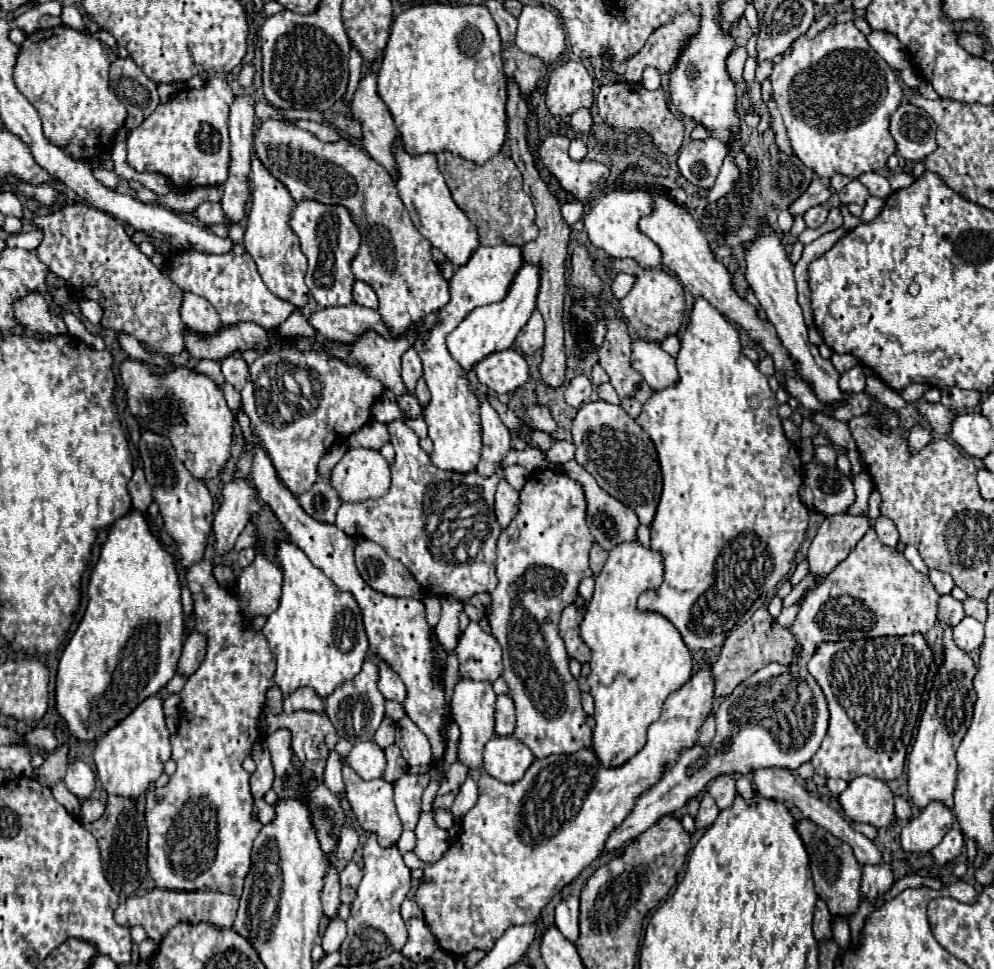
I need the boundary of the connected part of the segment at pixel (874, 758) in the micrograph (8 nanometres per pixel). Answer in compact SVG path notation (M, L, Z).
M921 633L817 645L807 669L825 693L829 731L811 759L815 773L845 781L859 775L881 781L897 779L903 773L907 745L921 713L931 659L931 649Z

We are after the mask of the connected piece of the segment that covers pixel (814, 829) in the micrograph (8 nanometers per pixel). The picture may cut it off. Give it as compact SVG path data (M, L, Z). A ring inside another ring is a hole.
M809 819L797 821L797 833L801 835L805 849L809 853L811 873L813 873L813 881L815 881L815 893L827 903L827 907L833 915L839 915L839 913L853 915L861 901L861 891L859 891L861 865L853 857L853 849L849 849L849 845L845 845L845 841L837 841L837 837L833 837L829 831L821 829L819 825L813 825L813 821L809 821Z

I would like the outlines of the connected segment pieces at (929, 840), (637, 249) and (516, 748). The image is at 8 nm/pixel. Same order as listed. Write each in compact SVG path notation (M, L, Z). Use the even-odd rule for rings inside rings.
M931 801L919 817L911 819L901 833L901 845L907 851L931 851L951 829L953 811L939 801Z
M629 189L629 191L611 191L603 197L597 199L597 203L589 209L589 213L583 217L585 223L585 231L589 233L589 239L595 247L603 249L607 255L611 257L631 257L635 259L641 267L645 269L653 269L653 267L661 267L661 249L657 249L657 245L645 237L645 233L641 233L637 229L639 219L653 213L653 195L643 191L643 189Z
M493 735L483 751L483 769L487 775L503 781L515 783L523 777L529 765L535 761L531 749L517 741L513 735L499 737Z

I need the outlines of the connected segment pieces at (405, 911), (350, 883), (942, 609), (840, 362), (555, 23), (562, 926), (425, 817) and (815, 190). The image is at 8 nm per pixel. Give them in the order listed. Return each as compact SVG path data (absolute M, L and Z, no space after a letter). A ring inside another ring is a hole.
M405 899L405 901L403 901L403 905L401 905L401 915L403 915L405 921L411 919L411 917L423 919L423 911L421 911L421 907L419 907L413 899Z
M349 861L345 865L345 869L341 871L341 885L347 885L347 887L357 887L359 881L363 877L363 869L355 863L355 861Z
M945 595L945 597L939 597L939 603L937 603L937 619L941 623L947 623L947 625L957 625L963 617L965 617L965 611L963 611L963 605L959 601L955 601L951 595Z
M833 353L833 355L831 355L831 363L833 363L833 367L835 367L839 373L845 373L845 371L849 371L851 367L857 365L857 361L855 361L851 355L839 355L839 353Z
M525 5L517 25L517 47L553 63L565 51L565 33L559 15L545 5Z
M565 897L555 907L555 927L563 933L565 939L571 943L577 943L579 939L579 899L577 897Z
M433 809L421 813L419 823L415 827L415 835L417 835L415 855L423 863L437 861L451 844L448 832L435 824Z
M811 181L811 185L807 187L807 191L805 191L797 201L793 201L793 203L789 205L789 213L791 213L793 217L803 215L809 207L821 205L821 203L825 203L829 197L831 197L831 189L829 189L827 185L823 185L823 183L819 183L819 181Z

